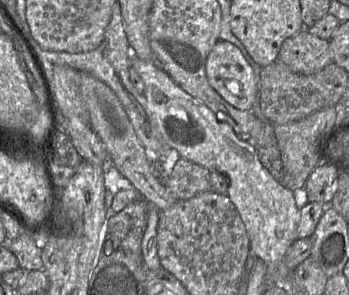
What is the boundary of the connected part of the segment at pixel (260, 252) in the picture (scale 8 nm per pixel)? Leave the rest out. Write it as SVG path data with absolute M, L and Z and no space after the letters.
M133 56L131 68L137 71L144 81L147 114L163 140L179 157L208 170L217 170L227 177L229 185L227 195L245 225L250 240L250 254L263 260L269 267L277 266L296 240L300 208L297 206L293 191L277 181L261 164L253 145L239 138L229 124L219 120L212 110L188 94L158 64Z

